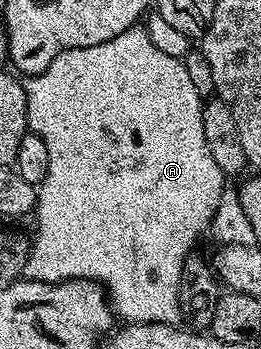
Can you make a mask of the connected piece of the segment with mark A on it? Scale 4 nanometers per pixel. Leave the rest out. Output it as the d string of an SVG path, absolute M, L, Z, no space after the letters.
M139 25L131 26L126 32L122 32L122 36L114 36L114 40L106 40L97 46L90 48L74 48L59 54L41 74L31 75L27 79L24 87L26 92L26 104L28 105L28 128L31 133L42 136L42 140L46 140L46 153L50 156L50 168L46 168L46 180L41 182L38 187L38 197L36 200L36 209L34 211L34 219L36 218L36 242L34 238L34 245L31 247L28 255L28 262L24 266L24 274L27 275L31 281L34 282L60 282L67 281L70 278L87 278L95 280L104 287L107 291L109 303L117 315L120 314L128 324L135 324L138 322L167 322L169 324L176 324L181 321L182 315L180 313L180 301L178 300L178 292L180 291L180 277L182 276L182 264L184 259L188 257L190 251L193 249L192 244L199 238L200 233L207 231L211 227L214 220L214 212L218 212L218 200L222 200L226 189L226 176L222 172L222 168L218 168L214 156L210 156L210 148L206 144L206 132L202 132L202 112L204 111L204 102L200 97L198 88L194 88L194 83L190 81L190 76L186 72L183 61L174 56L168 56L161 49L156 48L151 43L150 36L144 28Z

